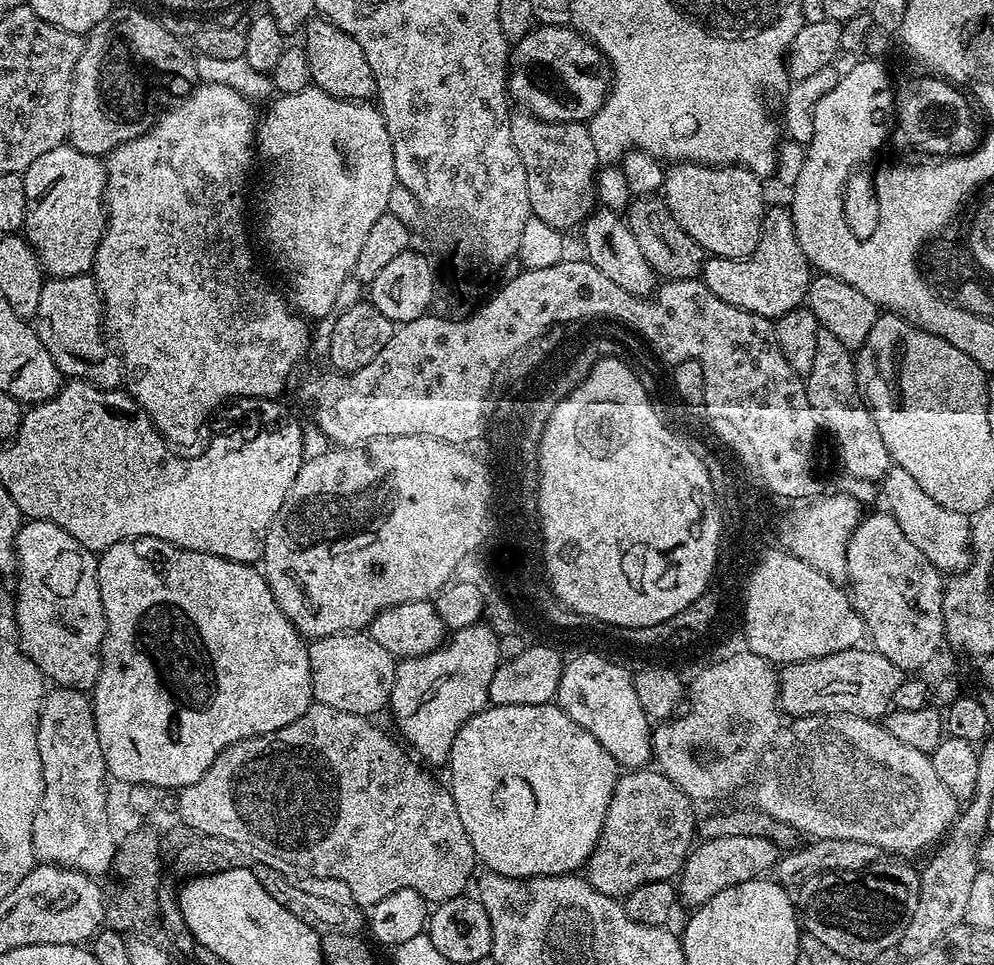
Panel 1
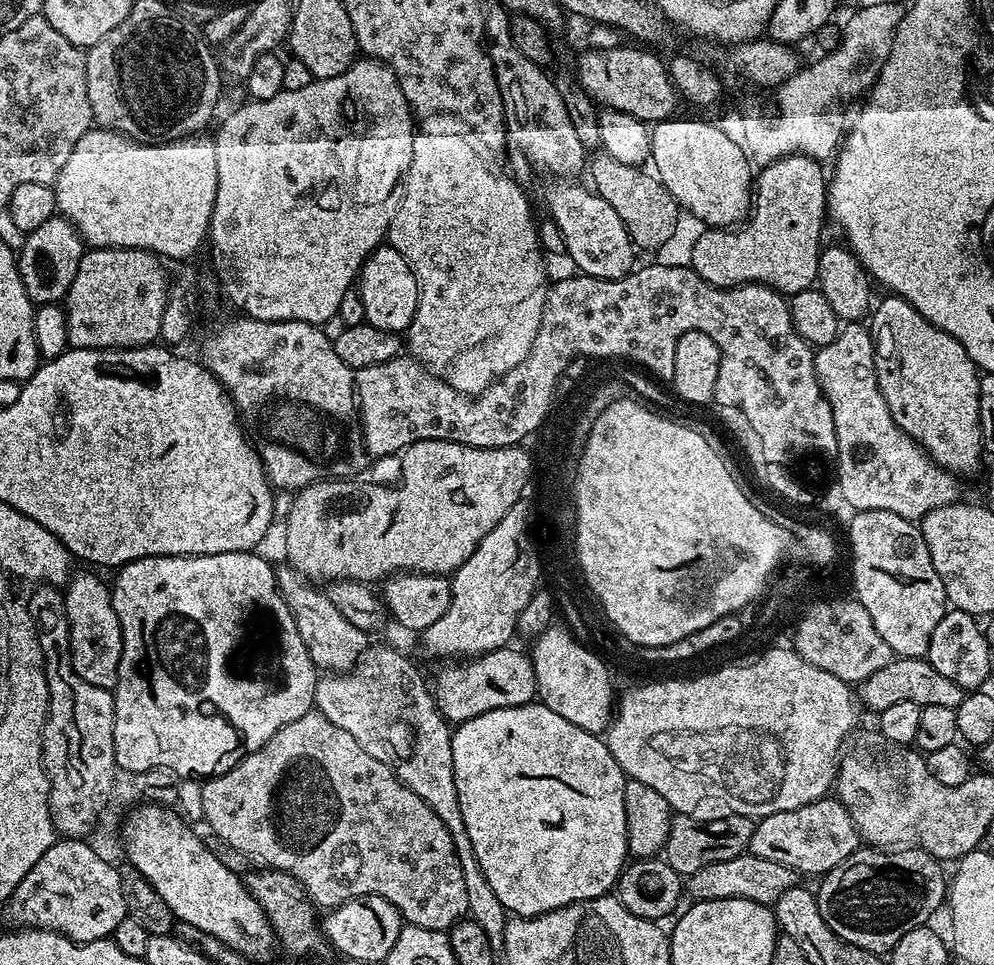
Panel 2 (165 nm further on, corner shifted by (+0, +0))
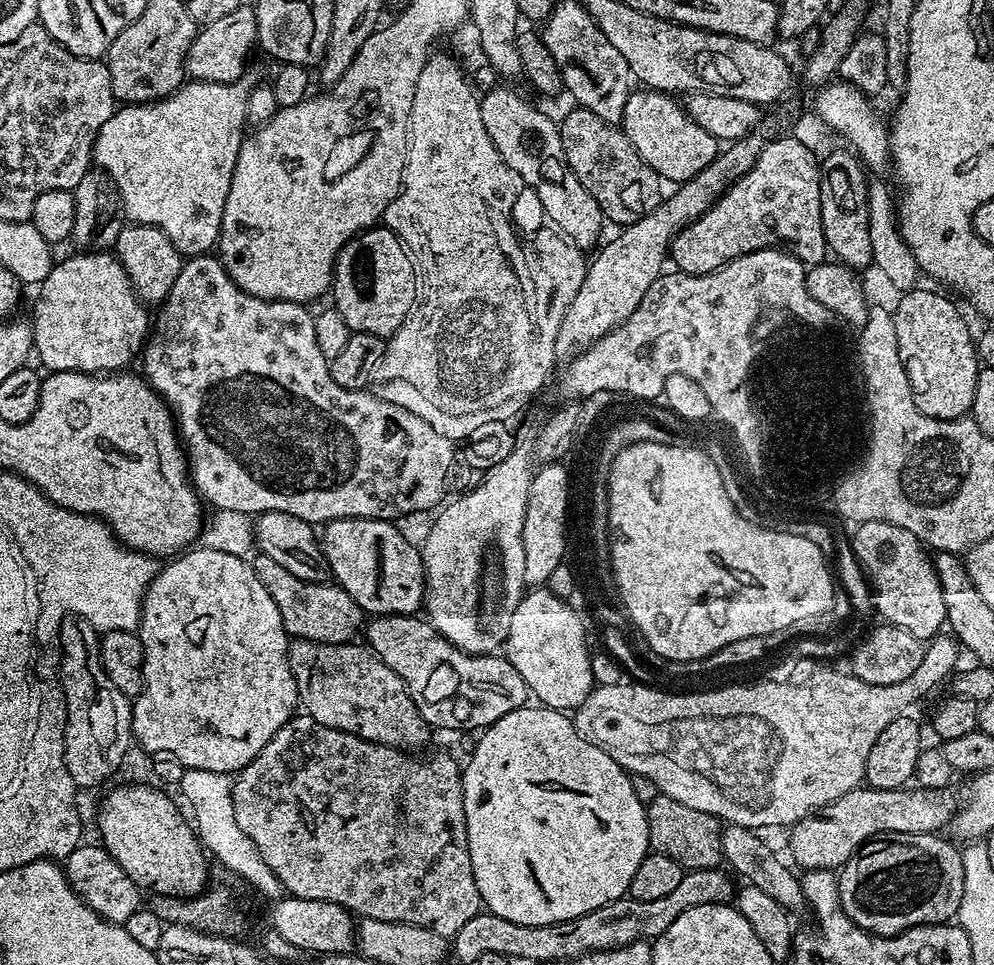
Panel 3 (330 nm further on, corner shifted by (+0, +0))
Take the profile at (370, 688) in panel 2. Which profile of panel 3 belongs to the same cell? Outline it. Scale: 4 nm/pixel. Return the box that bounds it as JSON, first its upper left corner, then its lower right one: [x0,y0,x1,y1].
[288,640,430,750]

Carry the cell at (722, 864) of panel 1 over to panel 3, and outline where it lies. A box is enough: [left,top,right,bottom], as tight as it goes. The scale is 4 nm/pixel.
[788,786,958,870]

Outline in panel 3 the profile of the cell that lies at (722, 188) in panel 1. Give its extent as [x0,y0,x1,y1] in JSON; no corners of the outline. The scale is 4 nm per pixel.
[622,90,718,182]

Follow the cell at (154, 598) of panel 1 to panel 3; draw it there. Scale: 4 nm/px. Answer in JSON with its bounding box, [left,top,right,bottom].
[132,546,300,774]

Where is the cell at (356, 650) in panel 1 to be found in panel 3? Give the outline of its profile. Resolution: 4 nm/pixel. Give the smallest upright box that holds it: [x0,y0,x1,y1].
[251,555,366,644]

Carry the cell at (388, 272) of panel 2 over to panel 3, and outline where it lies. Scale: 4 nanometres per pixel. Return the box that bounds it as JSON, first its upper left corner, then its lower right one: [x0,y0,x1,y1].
[331,226,418,337]

